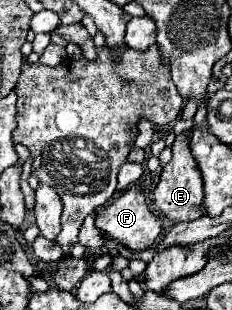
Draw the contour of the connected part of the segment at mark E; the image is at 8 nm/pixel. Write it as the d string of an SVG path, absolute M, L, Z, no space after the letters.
M180 133L176 135L176 141L172 145L172 159L168 165L162 167L160 173L160 181L154 189L154 201L158 205L160 211L164 211L164 215L172 221L192 221L204 215L204 183L200 177L200 169L190 153L190 135L188 133Z

